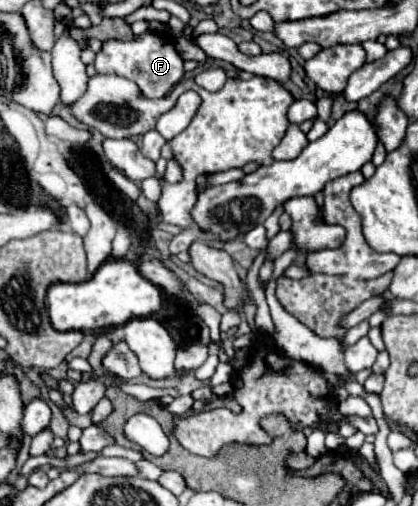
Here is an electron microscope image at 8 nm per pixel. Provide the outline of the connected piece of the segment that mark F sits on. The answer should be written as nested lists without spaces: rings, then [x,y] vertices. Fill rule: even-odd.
[[[144,32],[140,36],[134,36],[132,40],[110,38],[102,42],[102,50],[96,54],[94,66],[98,74],[114,74],[136,82],[142,96],[164,96],[184,76],[182,68],[184,60],[174,44],[176,40],[170,34],[158,34],[158,32]]]

